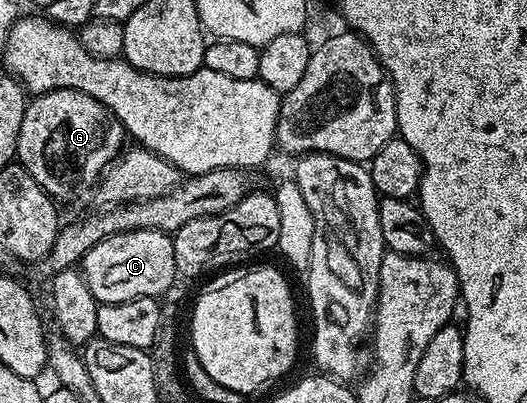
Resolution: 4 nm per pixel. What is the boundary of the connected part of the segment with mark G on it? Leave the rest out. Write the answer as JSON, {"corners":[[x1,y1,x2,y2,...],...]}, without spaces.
{"corners":[[58,88,52,92,38,93,34,98,28,99,25,118,21,118,17,160,53,198,71,196,90,184,95,186,100,183,101,173,124,151,123,140,125,141,123,123,101,102,84,92]]}

